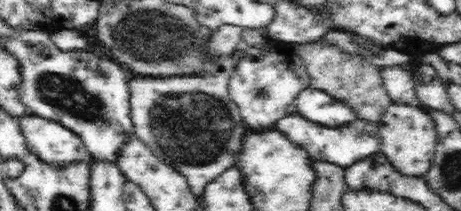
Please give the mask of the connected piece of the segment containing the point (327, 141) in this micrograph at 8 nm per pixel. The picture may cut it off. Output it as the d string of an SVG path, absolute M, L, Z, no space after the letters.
M291 114L283 116L274 127L275 130L283 131L292 142L303 146L317 162L321 161L346 168L356 161L379 152L381 147L378 122L363 119L343 125L341 128L331 128L315 123L303 115Z

